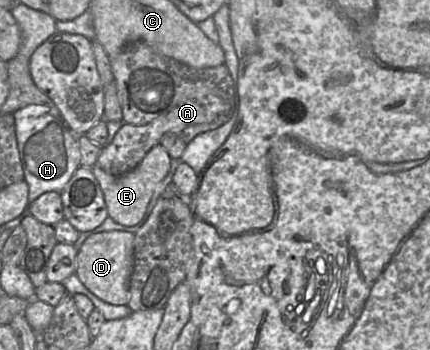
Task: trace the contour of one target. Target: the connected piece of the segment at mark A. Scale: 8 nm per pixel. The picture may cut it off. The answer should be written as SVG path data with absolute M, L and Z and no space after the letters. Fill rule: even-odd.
M137 41L127 44L113 59L111 59L111 65L119 103L122 108L123 123L126 124L123 124L116 132L113 140L101 149L96 164L105 172L113 176L121 176L135 169L143 160L148 151L157 144L162 145L167 150L169 156L172 159L178 159L181 157L184 149L194 139L194 137L218 129L220 126L231 120L233 117L236 117L237 115L238 96L236 92L236 84L234 84L232 76L225 64L212 68L193 68L172 58L160 55L144 42Z

